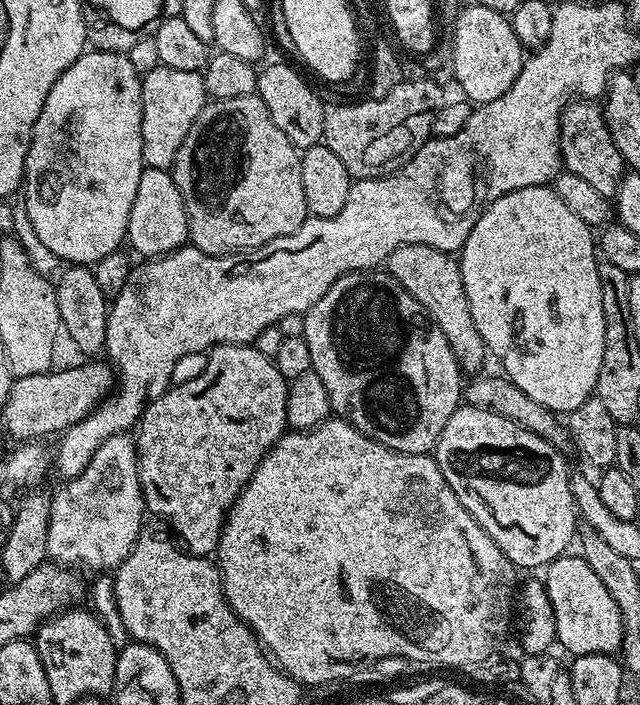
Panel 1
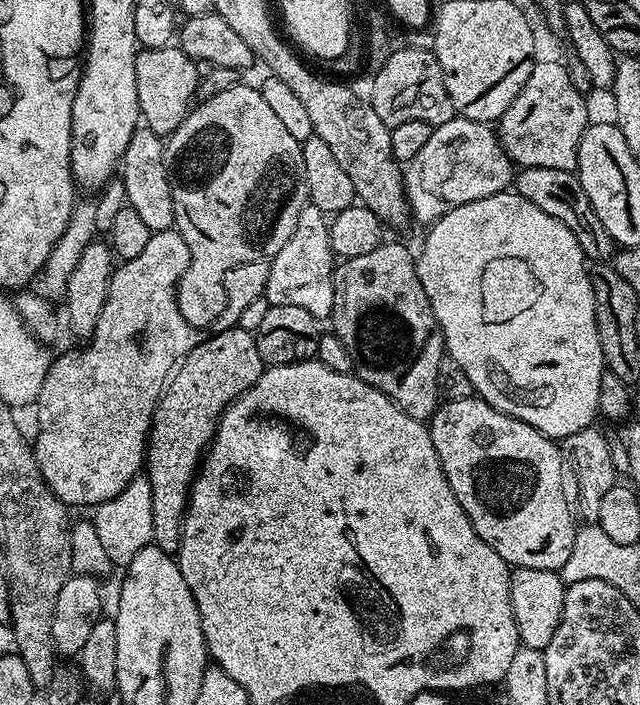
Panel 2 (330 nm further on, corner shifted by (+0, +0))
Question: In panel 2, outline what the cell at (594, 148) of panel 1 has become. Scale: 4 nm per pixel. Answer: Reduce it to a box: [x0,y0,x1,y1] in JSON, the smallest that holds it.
[500,62,590,172]

